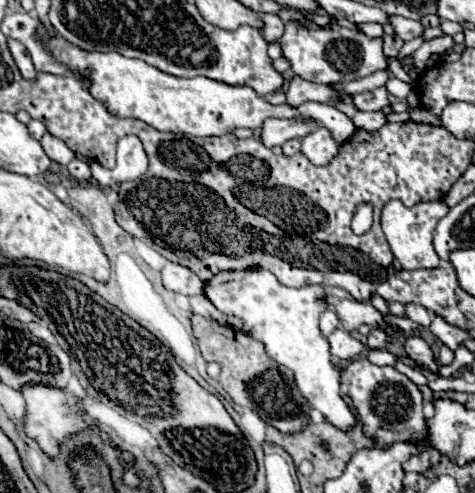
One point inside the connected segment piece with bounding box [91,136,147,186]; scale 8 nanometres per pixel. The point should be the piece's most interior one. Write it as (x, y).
(131, 161)

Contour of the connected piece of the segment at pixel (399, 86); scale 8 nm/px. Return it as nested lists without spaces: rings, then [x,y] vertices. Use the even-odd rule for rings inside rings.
[[[391,76],[391,78],[387,80],[387,84],[385,84],[385,90],[387,90],[389,94],[393,94],[393,96],[397,96],[397,98],[401,98],[401,100],[405,100],[405,98],[407,98],[407,94],[411,92],[411,86]]]

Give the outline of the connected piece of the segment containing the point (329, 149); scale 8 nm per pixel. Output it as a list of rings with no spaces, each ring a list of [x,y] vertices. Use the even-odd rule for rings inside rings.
[[[315,128],[307,136],[301,138],[301,152],[313,162],[313,164],[327,164],[333,156],[337,156],[337,144],[331,136],[329,130],[325,128]]]

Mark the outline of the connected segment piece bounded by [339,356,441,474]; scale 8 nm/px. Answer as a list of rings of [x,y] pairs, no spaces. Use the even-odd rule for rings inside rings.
[[[367,356],[349,360],[339,372],[341,372],[343,390],[347,386],[347,396],[351,398],[351,402],[353,402],[357,414],[359,414],[363,434],[367,438],[373,438],[375,442],[379,442],[385,448],[395,444],[395,442],[413,442],[413,444],[421,446],[421,452],[413,454],[403,464],[405,472],[423,474],[439,462],[441,454],[435,448],[425,446],[427,422],[425,422],[425,416],[423,416],[423,394],[421,394],[417,384],[413,384],[405,374],[397,372],[393,366],[371,364],[367,360]]]

